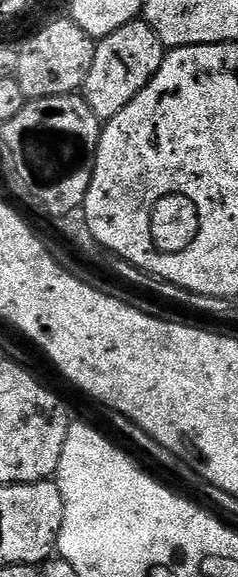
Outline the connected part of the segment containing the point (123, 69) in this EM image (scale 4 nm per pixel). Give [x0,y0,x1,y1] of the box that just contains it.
[83,21,167,121]

